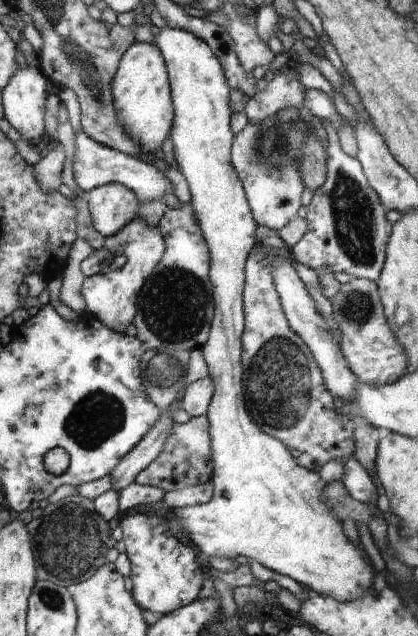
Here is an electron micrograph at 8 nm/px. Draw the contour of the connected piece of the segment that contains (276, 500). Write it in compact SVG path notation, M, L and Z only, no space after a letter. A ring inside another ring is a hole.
M169 27L160 28L160 32L156 35L155 44L158 46L158 49L162 50L162 56L165 57L166 65L169 66L169 76L170 76L170 81L172 82L172 86L173 86L173 100L174 100L174 105L177 106L177 119L174 120L173 133L170 136L170 138L172 139L172 142L174 143L174 155L176 157L175 167L178 168L178 170L184 175L184 178L186 179L186 181L188 181L188 187L190 187L190 196L191 196L190 200L192 201L194 212L196 213L196 216L198 218L198 225L201 228L201 232L205 236L205 240L210 240L210 249L209 250L210 250L210 252L214 252L214 272L209 272L209 276L214 276L213 296L218 296L218 316L213 317L214 332L209 332L210 344L206 344L206 348L202 348L203 358L204 358L204 361L206 362L207 368L209 370L209 376L210 376L210 378L212 378L213 384L217 385L217 387L214 388L213 400L212 400L212 403L209 405L209 411L208 411L209 436L212 438L212 442L213 442L214 480L212 480L211 482L214 485L214 496L212 496L212 500L210 500L210 502L206 502L206 504L197 504L195 507L188 506L188 507L184 507L184 508L173 508L174 510L172 510L171 523L173 523L175 525L175 527L178 528L179 535L182 535L189 542L192 542L195 545L195 547L199 548L200 551L202 551L202 553L205 554L205 559L211 558L213 556L217 556L217 557L222 557L222 558L226 558L226 559L230 559L230 560L234 561L239 556L244 556L246 558L250 558L250 560L256 560L256 562L258 562L258 564L260 564L260 565L263 565L264 568L270 569L270 570L272 570L278 574L284 575L284 576L289 576L290 578L292 578L292 580L295 580L298 583L300 583L300 585L302 585L302 587L308 588L310 590L310 592L312 592L312 591L318 592L318 594L324 594L324 596L330 596L330 598L334 598L334 600L340 600L341 602L347 602L348 600L356 600L356 598L360 598L360 596L362 596L362 594L366 594L366 592L368 592L368 590L370 590L370 588L373 588L373 579L374 579L373 566L372 566L372 563L369 561L370 559L367 557L368 556L367 552L365 550L360 551L360 548L356 548L356 546L354 546L354 544L352 544L352 542L350 542L350 540L348 540L348 538L346 537L346 534L344 534L344 530L342 528L342 523L340 522L340 520L338 520L338 518L336 518L336 516L334 516L334 514L332 514L332 510L330 510L330 508L328 508L328 506L326 506L326 504L324 504L324 502L322 502L322 494L320 494L320 492L322 492L322 490L324 490L324 488L327 488L327 494L328 494L328 488L330 488L331 485L327 485L327 483L324 482L324 480L322 480L322 478L320 478L318 473L312 472L310 470L306 470L306 468L302 468L302 466L300 464L298 464L298 460L294 460L294 456L292 453L290 453L288 446L282 444L282 442L280 440L278 440L277 437L269 436L269 434L266 433L265 430L262 429L261 426L258 425L256 421L254 421L254 420L252 420L252 418L250 418L250 414L248 414L248 412L246 412L246 404L244 404L244 386L243 386L244 372L243 372L242 364L241 364L242 363L242 352L244 350L244 348L242 347L241 337L242 337L242 334L245 330L245 316L244 316L244 308L243 308L243 300L242 300L244 286L245 286L245 272L244 272L244 270L245 270L245 264L248 262L249 256L252 254L253 249L258 245L258 241L256 238L258 225L254 221L252 210L249 208L248 198L245 196L245 188L242 185L241 178L237 176L237 170L234 169L233 162L232 162L233 161L233 156L232 156L233 141L236 139L236 134L234 134L233 130L232 130L232 113L231 113L231 109L229 106L230 92L232 90L231 85L229 84L228 78L225 76L224 66L221 64L220 58L218 58L217 54L214 53L212 49L210 49L210 46L208 44L206 44L206 42L204 40L202 40L201 37L196 36L196 34L193 34L192 32L187 32L186 30L181 30L178 28L169 28Z

